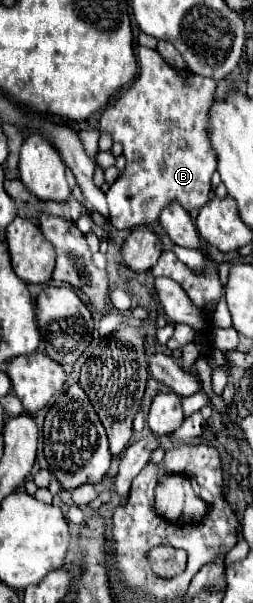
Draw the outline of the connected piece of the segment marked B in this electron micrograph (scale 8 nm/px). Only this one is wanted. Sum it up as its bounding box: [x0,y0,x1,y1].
[100,47,216,229]

